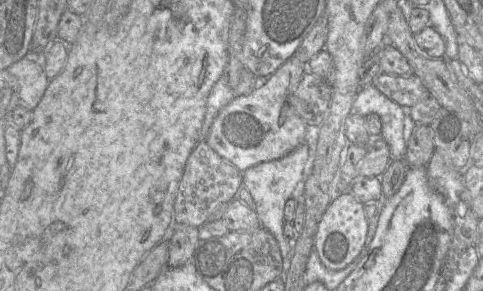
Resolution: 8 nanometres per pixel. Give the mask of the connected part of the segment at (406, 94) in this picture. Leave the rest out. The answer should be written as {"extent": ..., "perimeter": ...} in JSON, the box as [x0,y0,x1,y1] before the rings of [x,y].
{"extent":[373,71,430,108],"perimeter":[[[381,71],[373,84],[403,108],[413,107],[430,93],[424,82],[415,74],[399,76]]]}

